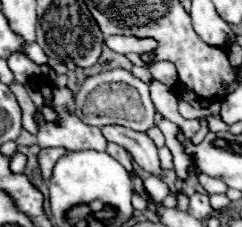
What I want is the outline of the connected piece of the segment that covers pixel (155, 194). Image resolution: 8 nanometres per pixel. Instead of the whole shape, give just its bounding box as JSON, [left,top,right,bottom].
[143,176,169,202]

